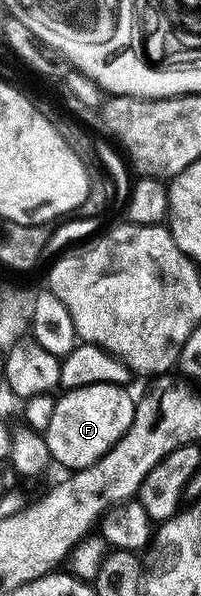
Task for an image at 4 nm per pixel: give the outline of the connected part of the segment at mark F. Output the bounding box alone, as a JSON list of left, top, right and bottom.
[44,383,135,472]

